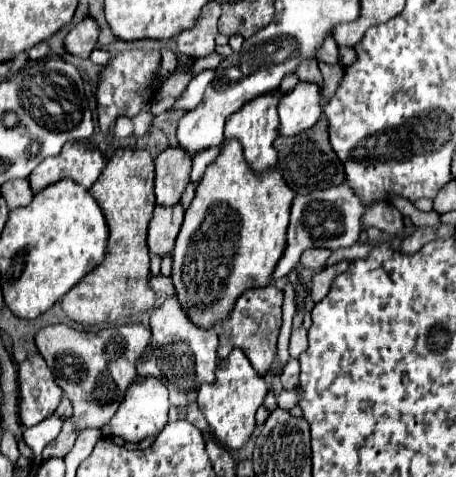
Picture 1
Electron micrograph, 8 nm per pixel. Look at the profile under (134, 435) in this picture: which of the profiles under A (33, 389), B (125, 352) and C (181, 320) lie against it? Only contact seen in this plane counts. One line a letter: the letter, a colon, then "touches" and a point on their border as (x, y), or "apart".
A: apart
B: touches (121, 401)
C: touches (152, 376)

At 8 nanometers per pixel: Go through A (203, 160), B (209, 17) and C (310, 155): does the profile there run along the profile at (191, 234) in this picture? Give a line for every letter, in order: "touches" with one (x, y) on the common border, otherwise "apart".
A: touches (207, 166)
B: apart
C: touches (285, 180)

